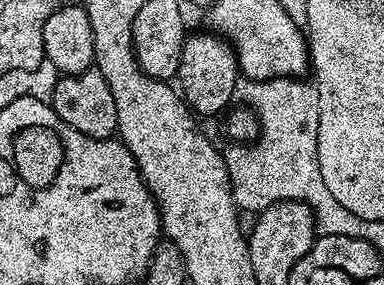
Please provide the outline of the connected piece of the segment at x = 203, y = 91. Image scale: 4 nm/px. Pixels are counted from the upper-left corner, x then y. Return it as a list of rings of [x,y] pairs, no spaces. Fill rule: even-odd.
[[[206,32],[200,33],[199,36],[187,35],[180,54],[180,66],[176,77],[182,99],[199,117],[214,116],[222,111],[225,113],[231,107],[230,99],[233,96],[235,99],[236,89],[239,87],[238,78],[240,79],[238,59],[231,45],[221,36]]]

